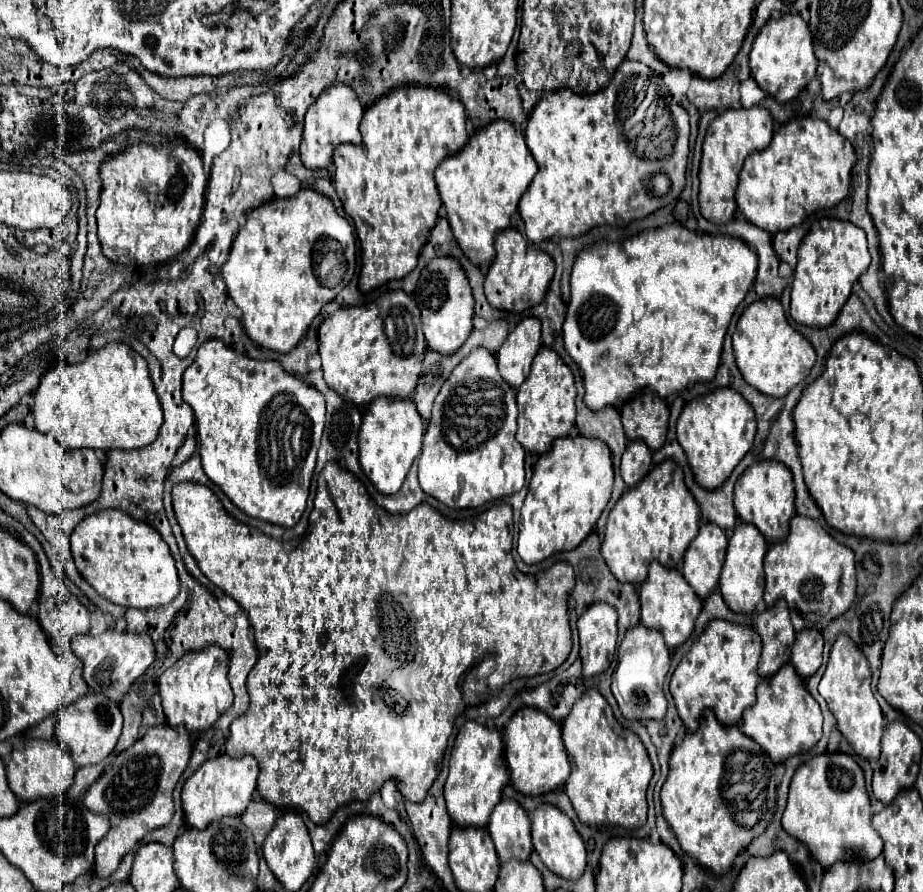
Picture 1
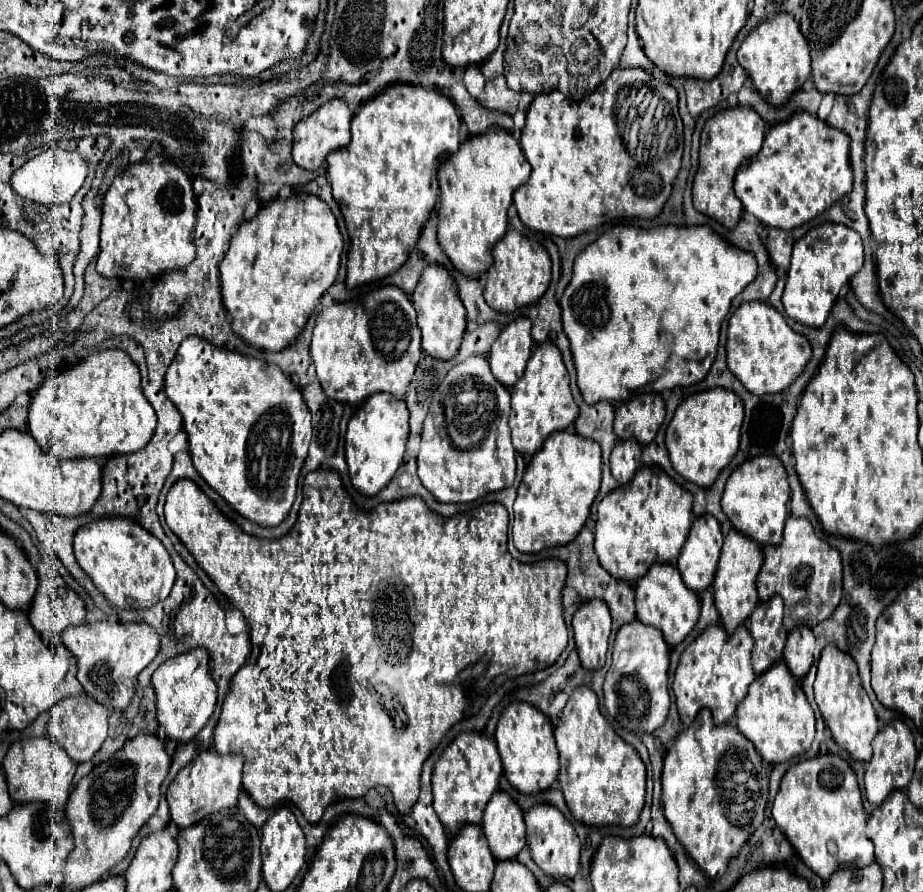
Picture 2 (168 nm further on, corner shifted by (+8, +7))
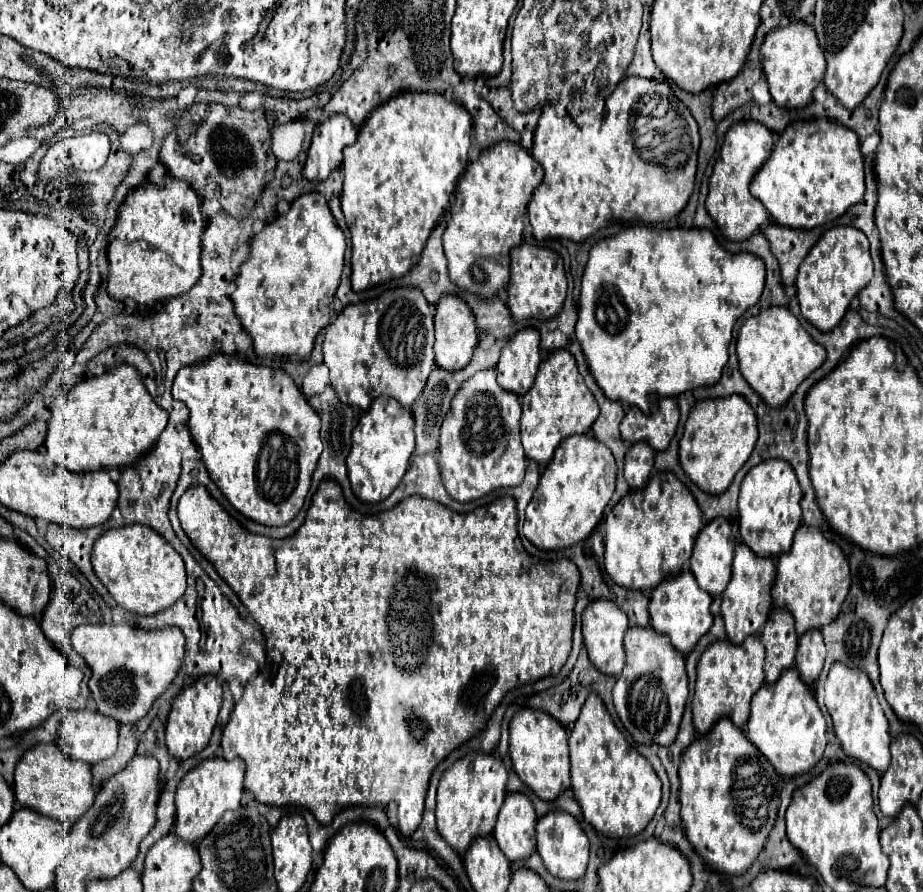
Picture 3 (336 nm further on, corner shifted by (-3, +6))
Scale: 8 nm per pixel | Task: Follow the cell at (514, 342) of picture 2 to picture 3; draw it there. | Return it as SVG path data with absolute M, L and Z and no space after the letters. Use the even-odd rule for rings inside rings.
M536 328L516 332L502 348L498 370L498 384L518 396L526 394L536 378L540 366L540 334Z

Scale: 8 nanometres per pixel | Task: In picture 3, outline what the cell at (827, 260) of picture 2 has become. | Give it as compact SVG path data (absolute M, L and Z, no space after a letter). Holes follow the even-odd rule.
M836 226L828 230L808 252L800 264L796 278L796 296L802 318L818 330L830 332L846 314L850 300L872 280L870 242L866 234L852 226Z

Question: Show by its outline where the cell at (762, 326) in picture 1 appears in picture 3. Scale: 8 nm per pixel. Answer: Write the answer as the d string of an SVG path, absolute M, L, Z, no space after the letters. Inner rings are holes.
M784 306L766 308L764 312L748 318L736 340L736 354L744 380L760 394L766 404L782 406L816 368L826 360L826 352L812 336L800 326L798 318Z

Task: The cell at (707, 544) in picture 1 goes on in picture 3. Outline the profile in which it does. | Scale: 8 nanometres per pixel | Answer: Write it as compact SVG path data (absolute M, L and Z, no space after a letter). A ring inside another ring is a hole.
M722 516L714 518L700 530L690 558L690 570L696 576L700 588L712 596L722 594L728 586L734 546L736 542L730 524Z

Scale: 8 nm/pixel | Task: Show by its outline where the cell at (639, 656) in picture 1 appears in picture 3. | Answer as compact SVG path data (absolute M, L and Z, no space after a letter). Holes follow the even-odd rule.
M650 626L630 628L624 638L624 650L626 666L614 684L616 712L638 744L670 746L676 740L688 698L684 656L672 648L668 636L654 632Z

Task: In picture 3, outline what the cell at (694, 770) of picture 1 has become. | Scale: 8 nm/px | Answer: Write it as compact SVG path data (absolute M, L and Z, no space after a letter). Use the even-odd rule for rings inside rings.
M722 716L682 754L678 768L684 832L704 862L720 874L744 874L774 826L780 776L746 734Z

